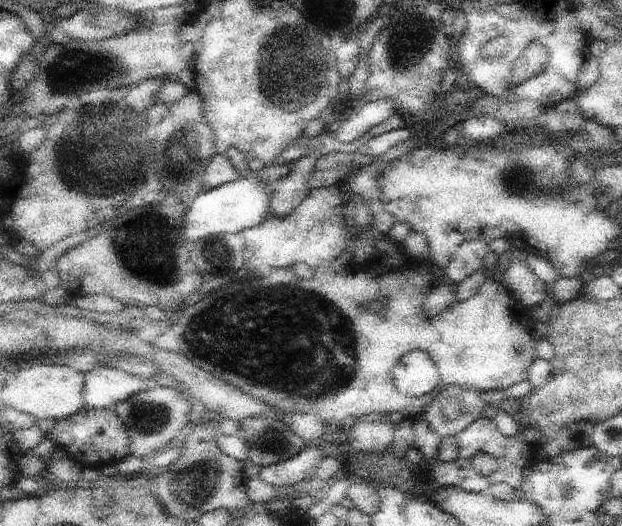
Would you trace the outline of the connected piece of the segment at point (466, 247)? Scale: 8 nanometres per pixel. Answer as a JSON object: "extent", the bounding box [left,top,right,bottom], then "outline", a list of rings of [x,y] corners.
{"extent":[442,241,491,284],"outline":[[[482,241],[463,242],[442,274],[450,283],[460,284],[465,278],[483,268],[484,259],[491,249],[491,246]]]}

